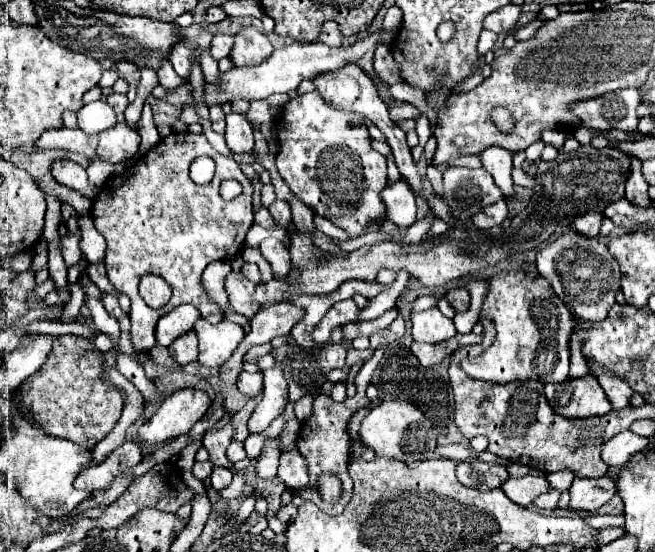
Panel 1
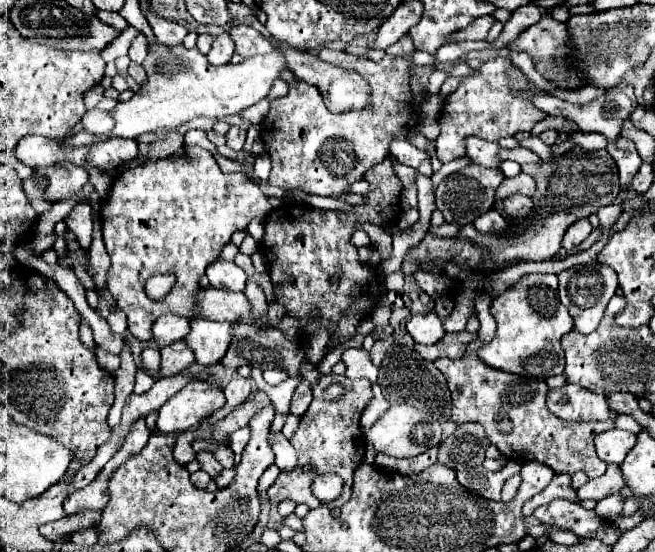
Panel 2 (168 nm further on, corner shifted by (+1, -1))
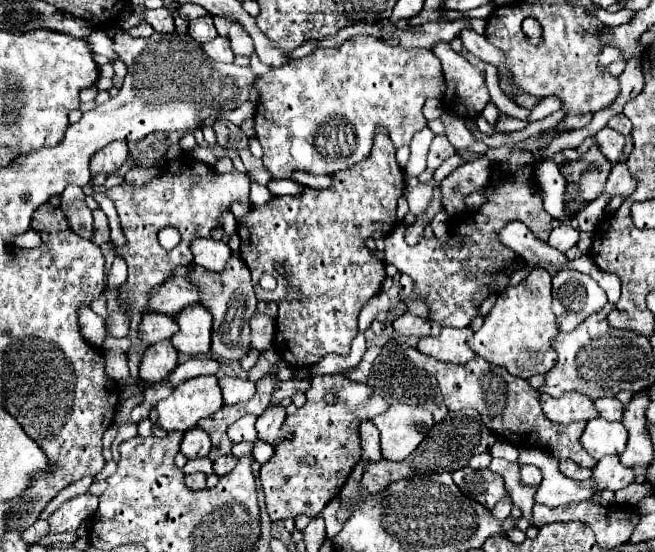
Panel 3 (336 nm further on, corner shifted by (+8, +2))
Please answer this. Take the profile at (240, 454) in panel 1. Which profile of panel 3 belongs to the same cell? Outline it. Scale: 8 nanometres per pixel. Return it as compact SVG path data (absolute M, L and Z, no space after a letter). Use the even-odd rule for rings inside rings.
M243 415L241 419L237 419L229 429L227 435L233 443L243 443L243 441L255 441L257 439L257 431L255 431L255 415Z

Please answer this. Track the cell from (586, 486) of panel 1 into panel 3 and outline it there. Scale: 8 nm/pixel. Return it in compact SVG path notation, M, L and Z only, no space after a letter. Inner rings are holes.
M607 455L601 461L597 461L597 469L593 469L593 481L595 481L595 489L603 491L603 489L611 489L611 491L619 491L623 487L627 487L629 483L633 483L635 473L629 467L623 467L619 463L617 455Z

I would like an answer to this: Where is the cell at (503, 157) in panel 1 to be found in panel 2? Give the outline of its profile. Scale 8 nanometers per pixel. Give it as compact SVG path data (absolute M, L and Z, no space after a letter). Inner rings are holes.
M470 136L466 138L466 156L480 164L480 166L488 166L488 168L498 168L500 160L498 160L498 144L496 142L486 142L482 138Z

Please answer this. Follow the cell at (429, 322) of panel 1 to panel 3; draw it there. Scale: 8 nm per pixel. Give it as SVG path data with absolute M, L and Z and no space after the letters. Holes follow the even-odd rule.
M405 311L401 317L397 317L393 321L393 329L399 331L401 335L415 335L415 337L425 337L431 333L431 325L427 319L411 315L409 311Z

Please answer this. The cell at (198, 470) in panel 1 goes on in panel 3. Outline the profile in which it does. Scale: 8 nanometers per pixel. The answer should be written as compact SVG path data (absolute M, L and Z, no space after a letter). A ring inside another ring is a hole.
M191 473L191 475L185 475L185 485L189 487L189 489L203 489L205 487L205 479L207 479L207 475L203 475L203 473Z

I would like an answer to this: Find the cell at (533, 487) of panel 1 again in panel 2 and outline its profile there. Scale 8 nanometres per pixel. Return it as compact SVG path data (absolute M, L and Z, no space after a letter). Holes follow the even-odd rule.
M566 472L564 474L556 474L552 478L552 482L540 494L536 494L528 502L524 502L522 514L530 516L538 506L544 506L544 504L548 504L548 502L552 502L556 498L564 498L564 500L570 500L570 502L580 502L576 490L572 488L572 476L566 474Z

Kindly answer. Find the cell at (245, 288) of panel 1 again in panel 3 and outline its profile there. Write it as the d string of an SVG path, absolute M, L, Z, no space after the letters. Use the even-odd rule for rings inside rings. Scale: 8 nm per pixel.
M195 239L191 243L191 251L195 255L195 263L213 273L225 271L231 257L231 249L223 241L215 239Z

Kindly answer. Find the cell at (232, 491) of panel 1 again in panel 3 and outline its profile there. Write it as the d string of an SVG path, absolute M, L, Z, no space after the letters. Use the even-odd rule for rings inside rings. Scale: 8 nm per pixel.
M203 457L203 459L193 459L193 461L187 461L187 465L183 467L185 473L195 473L195 471L201 471L205 475L211 475L213 473L213 463L211 459Z

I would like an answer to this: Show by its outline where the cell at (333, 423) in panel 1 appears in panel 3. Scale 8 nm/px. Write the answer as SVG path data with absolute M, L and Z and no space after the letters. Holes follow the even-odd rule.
M313 375L309 385L305 405L285 419L281 427L283 439L275 447L271 461L261 467L261 487L271 521L297 517L301 513L315 517L331 499L335 499L361 459L359 423L373 419L387 409L387 403L375 395L369 385L355 383L345 375ZM327 389L339 391L335 405L323 401ZM307 455L315 457L315 465L307 467L299 463L301 457Z

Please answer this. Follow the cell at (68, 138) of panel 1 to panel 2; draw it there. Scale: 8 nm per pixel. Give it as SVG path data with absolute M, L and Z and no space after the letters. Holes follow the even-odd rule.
M26 136L18 142L12 154L16 156L16 160L20 160L30 168L42 168L62 160L70 160L76 166L86 166L86 160L84 160L86 152L88 152L86 146L74 150L74 148L64 148L62 142L52 142L50 138Z

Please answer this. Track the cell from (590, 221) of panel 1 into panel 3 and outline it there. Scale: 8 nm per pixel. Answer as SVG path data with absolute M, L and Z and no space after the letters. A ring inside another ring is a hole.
M559 225L559 227L555 227L555 229L551 231L547 243L549 243L551 247L559 249L561 253L565 253L569 247L577 245L577 241L579 241L579 231L577 231L577 229L573 229L571 225Z

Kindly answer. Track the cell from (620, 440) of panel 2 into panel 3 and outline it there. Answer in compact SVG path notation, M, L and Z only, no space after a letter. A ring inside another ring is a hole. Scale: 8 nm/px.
M597 417L587 423L581 443L597 461L605 455L621 455L627 445L627 429L623 423L609 423L603 417Z

